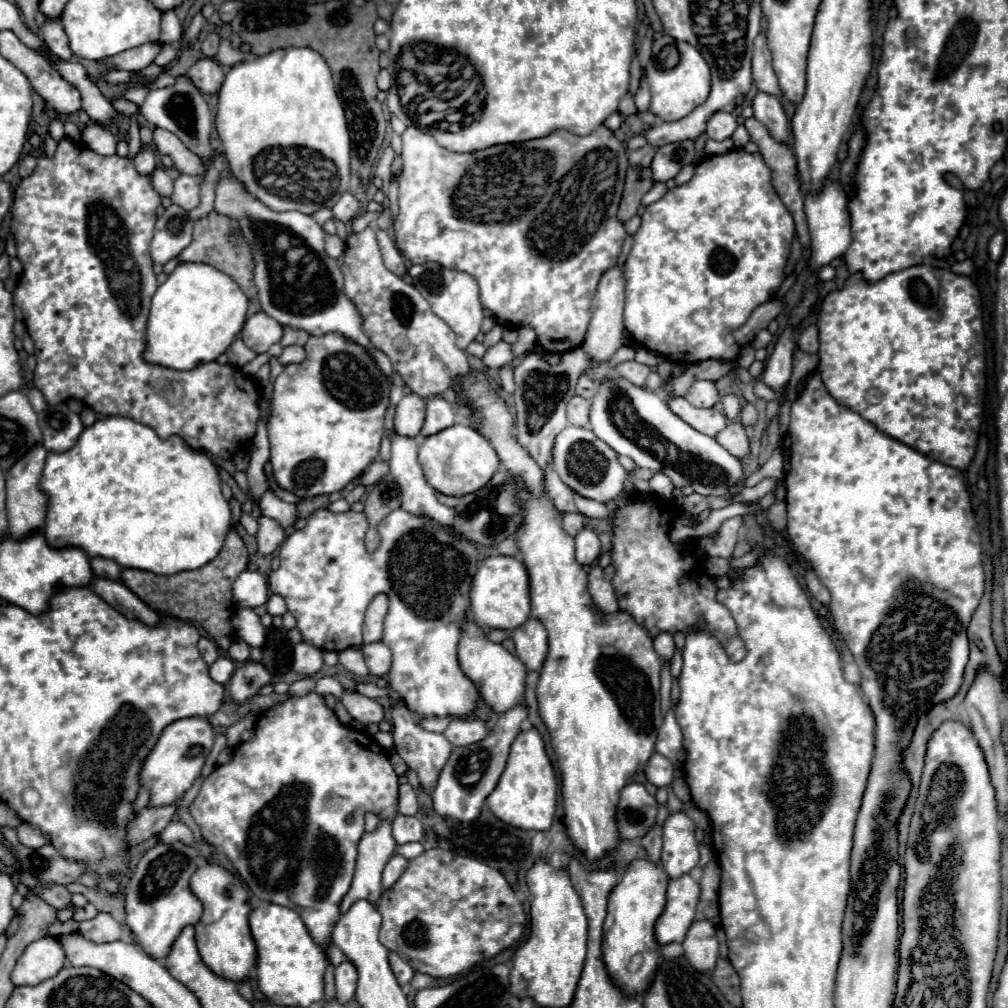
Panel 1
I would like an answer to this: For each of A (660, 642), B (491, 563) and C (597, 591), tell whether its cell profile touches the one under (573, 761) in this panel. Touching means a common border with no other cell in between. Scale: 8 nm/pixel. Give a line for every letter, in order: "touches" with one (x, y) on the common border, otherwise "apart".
A: touches (656, 651)
B: touches (529, 583)
C: touches (593, 602)

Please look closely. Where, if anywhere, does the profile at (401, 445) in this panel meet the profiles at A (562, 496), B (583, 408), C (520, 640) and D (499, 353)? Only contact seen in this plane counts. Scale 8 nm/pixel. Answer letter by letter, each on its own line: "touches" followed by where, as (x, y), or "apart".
A: apart
B: apart
C: apart
D: apart

